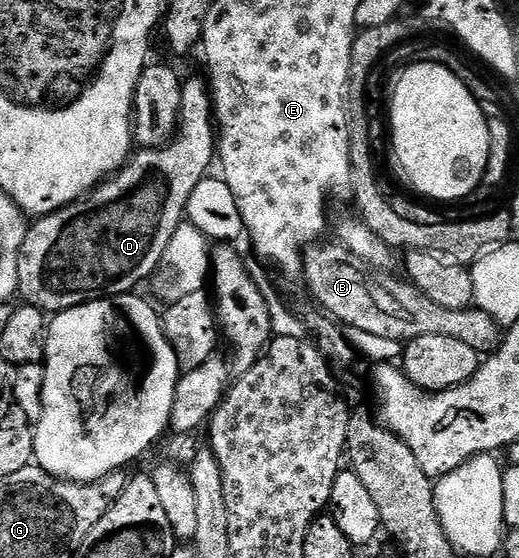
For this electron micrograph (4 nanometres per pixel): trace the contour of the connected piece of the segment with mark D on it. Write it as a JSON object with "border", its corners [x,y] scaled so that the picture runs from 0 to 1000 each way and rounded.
{"border":[[[370,134],[353,143],[347,151],[351,159],[351,188],[347,190],[347,215],[339,226],[339,240],[331,244],[326,256],[318,256],[314,263],[299,267],[270,267],[249,283],[247,290],[231,301],[220,314],[210,314],[198,328],[187,328],[170,348],[160,349],[154,357],[131,364],[123,371],[114,371],[110,378],[94,385],[75,387],[67,394],[69,400],[54,416],[44,416],[46,430],[35,435],[35,455],[31,459],[31,511],[35,529],[52,548],[69,550],[75,557],[87,561],[106,561],[110,557],[125,557],[137,550],[148,550],[160,543],[171,543],[183,536],[197,536],[212,529],[245,529],[264,520],[262,513],[279,500],[291,502],[299,495],[304,480],[316,464],[316,448],[320,439],[328,439],[328,425],[335,425],[335,418],[347,409],[347,401],[356,398],[358,373],[366,360],[366,346],[374,346],[374,339],[403,312],[401,306],[412,299],[412,287],[420,278],[420,231],[412,222],[412,179],[405,161],[405,149],[399,140]]]}

